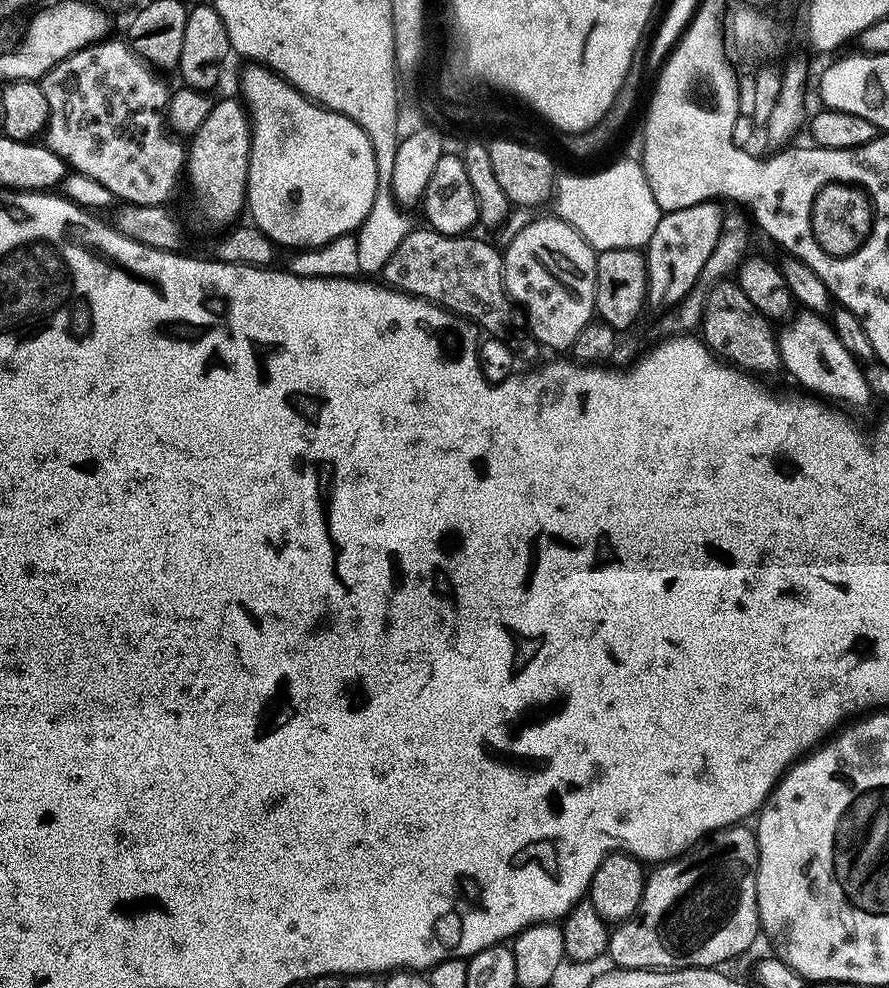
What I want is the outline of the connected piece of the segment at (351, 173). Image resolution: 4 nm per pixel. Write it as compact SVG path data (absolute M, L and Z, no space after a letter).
M248 66L248 69L244 72L244 96L242 95L242 100L248 109L249 116L252 117L252 153L250 154L248 203L246 205L247 215L249 217L252 215L251 223L261 232L264 232L276 246L281 249L283 247L290 248L289 250L321 249L336 239L358 233L363 223L366 222L371 207L374 206L375 195L378 194L376 151L365 132L350 118L315 104L314 101L309 100L307 96L303 96L297 88L292 87L268 68Z

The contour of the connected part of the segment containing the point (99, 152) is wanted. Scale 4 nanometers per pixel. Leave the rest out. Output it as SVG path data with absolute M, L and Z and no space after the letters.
M109 38L66 58L44 75L42 87L50 108L46 147L62 158L73 173L102 182L110 194L125 205L165 207L171 205L180 180L185 179L188 149L183 139L170 131L168 104L173 89L147 60L133 50L127 39Z

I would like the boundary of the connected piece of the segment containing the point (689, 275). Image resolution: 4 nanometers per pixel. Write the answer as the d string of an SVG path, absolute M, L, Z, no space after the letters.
M712 201L663 215L660 226L646 247L648 304L651 309L676 308L689 296L723 232L726 212L721 208L723 207L719 203Z

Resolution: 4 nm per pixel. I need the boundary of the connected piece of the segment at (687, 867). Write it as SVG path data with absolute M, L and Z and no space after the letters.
M729 826L713 835L707 842L701 843L695 850L687 854L673 858L659 866L651 869L650 875L644 882L644 893L640 899L640 905L635 912L619 925L611 933L608 941L608 956L613 960L617 969L625 972L642 970L643 972L678 972L681 968L707 968L709 970L719 969L719 964L724 964L727 960L736 960L739 956L744 956L756 944L756 939L762 936L762 925L760 922L760 896L756 893L756 872L760 868L760 844L756 840L756 833L750 827Z

